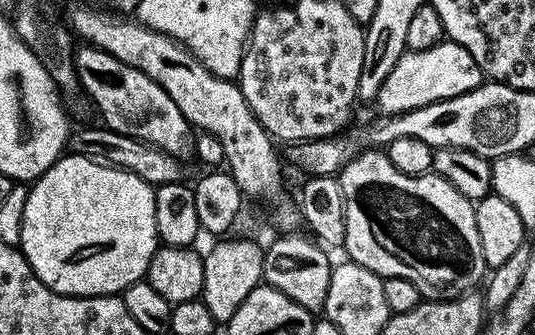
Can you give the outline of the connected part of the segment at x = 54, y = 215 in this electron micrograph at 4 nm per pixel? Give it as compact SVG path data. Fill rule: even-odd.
M65 154L56 161L55 166L46 170L39 180L35 181L28 189L26 198L26 210L22 214L22 234L18 245L28 264L34 270L34 274L52 292L60 296L115 296L123 293L134 282L145 279L148 275L150 258L155 254L158 247L156 223L154 222L154 198L156 197L153 185L147 184L138 174L130 174L125 168L113 168L91 156L77 156Z

